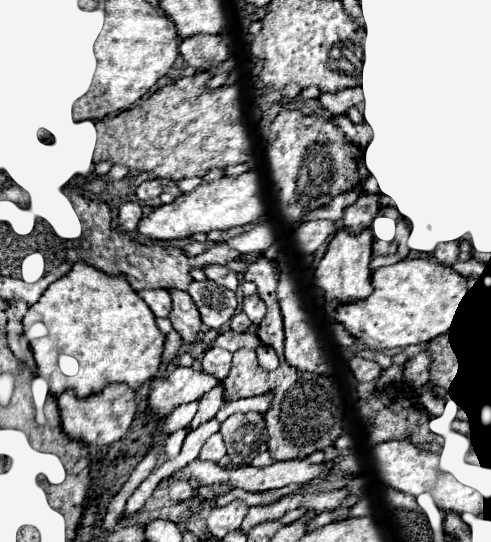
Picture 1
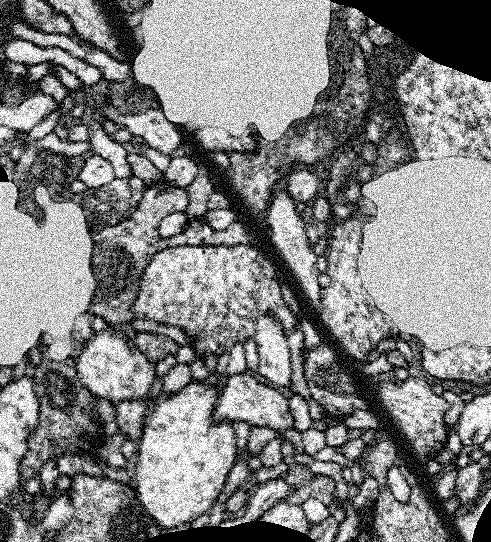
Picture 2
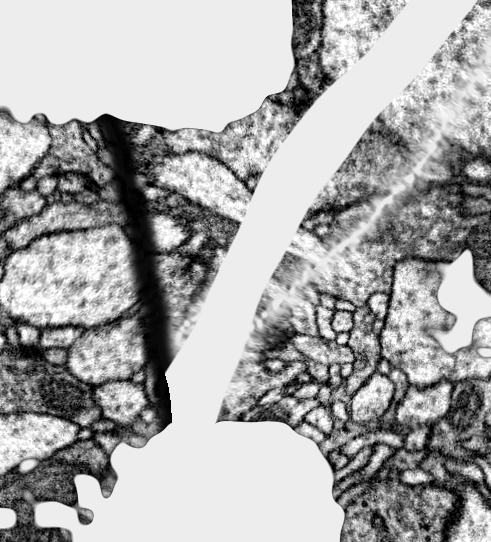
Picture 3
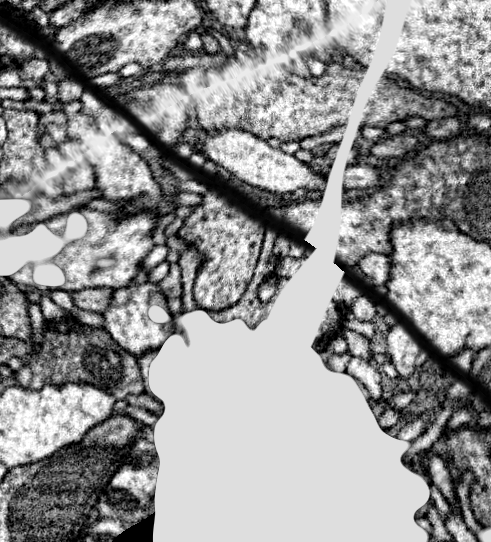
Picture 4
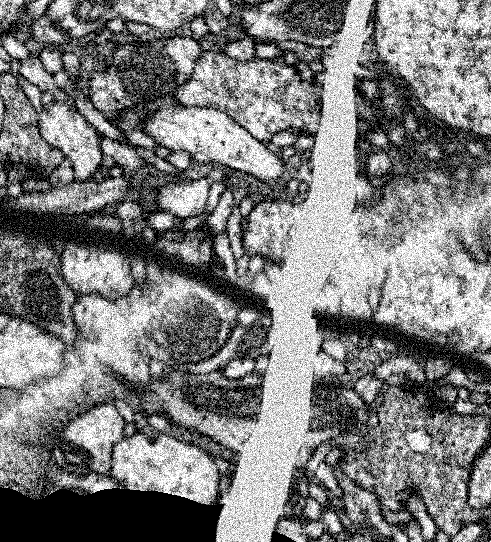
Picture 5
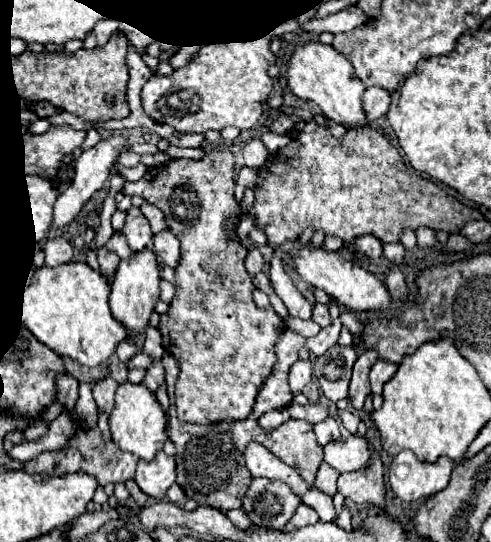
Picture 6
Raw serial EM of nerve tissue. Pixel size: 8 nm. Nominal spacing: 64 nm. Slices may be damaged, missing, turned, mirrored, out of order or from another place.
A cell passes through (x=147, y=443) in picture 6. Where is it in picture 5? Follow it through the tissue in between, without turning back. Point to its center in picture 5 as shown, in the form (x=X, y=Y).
(x=102, y=262)

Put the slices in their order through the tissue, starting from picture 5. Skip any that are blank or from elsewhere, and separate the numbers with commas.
5, 3, 4, 2, 1, 6

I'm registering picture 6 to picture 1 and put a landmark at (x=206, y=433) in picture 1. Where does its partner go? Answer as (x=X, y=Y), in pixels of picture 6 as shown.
(x=317, y=502)

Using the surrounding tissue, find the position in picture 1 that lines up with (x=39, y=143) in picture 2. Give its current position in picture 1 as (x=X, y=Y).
(x=192, y=519)

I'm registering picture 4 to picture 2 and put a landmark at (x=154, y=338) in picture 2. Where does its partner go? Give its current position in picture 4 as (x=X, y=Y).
(x=176, y=288)

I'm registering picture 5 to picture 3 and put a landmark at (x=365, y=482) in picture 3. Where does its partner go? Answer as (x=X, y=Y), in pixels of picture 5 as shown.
(x=388, y=418)

